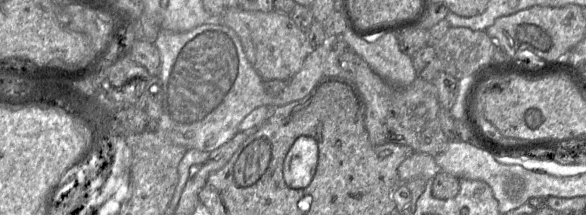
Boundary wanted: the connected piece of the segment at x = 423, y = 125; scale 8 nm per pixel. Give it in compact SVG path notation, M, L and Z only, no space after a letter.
M357 55L357 69L354 82L365 103L365 126L372 144L398 143L407 145L416 153L437 155L444 151L449 140L444 135L440 122L439 110L441 105L437 98L436 88L431 81L417 77L407 87L396 87L376 74L365 60Z

